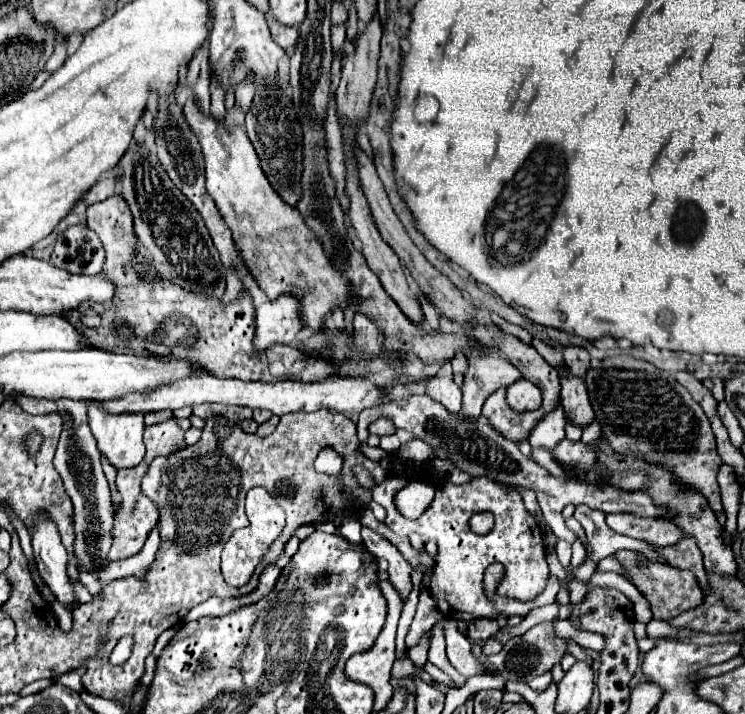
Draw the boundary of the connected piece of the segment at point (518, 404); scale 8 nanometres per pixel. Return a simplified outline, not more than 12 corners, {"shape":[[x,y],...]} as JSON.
{"shape":[[530,380],[508,386],[514,410],[538,410],[542,392]]}

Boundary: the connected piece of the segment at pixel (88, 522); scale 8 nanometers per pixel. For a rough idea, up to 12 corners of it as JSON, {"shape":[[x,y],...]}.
{"shape":[[60,398],[54,466],[74,504],[78,568],[112,544],[110,488],[86,402]]}

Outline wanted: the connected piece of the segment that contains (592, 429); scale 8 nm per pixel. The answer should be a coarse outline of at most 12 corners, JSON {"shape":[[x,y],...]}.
{"shape":[[595,420],[582,429],[581,440],[591,444],[600,440],[602,428]]}

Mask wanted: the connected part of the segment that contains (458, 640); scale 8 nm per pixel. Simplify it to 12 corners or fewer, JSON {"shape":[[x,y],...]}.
{"shape":[[456,618],[442,630],[452,666],[466,678],[488,668],[472,656],[466,632]]}

